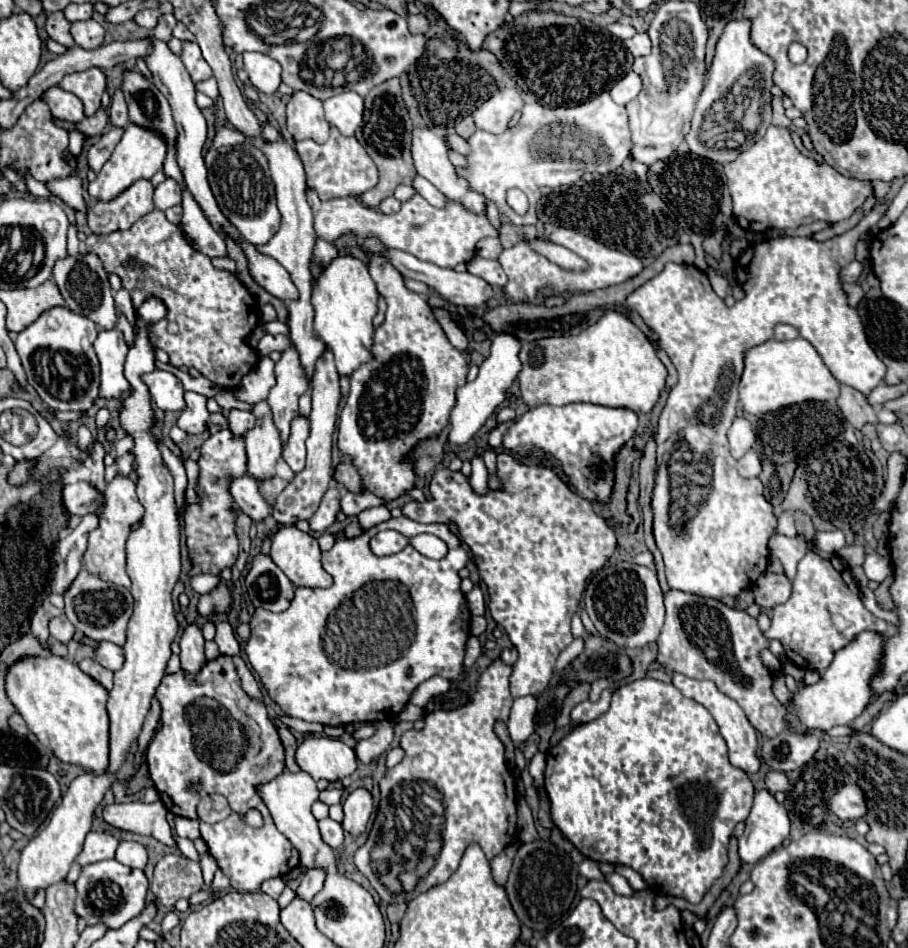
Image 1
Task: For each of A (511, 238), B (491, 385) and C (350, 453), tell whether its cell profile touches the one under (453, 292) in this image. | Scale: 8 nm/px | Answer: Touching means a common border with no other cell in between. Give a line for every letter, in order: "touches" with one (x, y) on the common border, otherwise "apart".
A: apart
B: apart
C: touches (392, 265)

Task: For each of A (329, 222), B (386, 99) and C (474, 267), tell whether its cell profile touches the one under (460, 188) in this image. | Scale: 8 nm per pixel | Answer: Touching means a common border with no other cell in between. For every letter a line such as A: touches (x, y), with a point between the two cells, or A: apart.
A: touches (464, 206)
B: touches (410, 151)
C: apart

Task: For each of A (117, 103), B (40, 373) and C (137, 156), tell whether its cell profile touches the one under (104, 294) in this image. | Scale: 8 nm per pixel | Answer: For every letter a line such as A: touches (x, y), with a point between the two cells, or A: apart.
A: apart
B: touches (82, 315)
C: apart

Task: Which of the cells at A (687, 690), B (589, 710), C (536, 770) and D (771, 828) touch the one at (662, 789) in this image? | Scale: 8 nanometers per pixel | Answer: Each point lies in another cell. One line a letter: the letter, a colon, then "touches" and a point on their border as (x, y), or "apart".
A: touches (716, 725)
B: touches (601, 713)
C: touches (544, 770)
D: touches (751, 806)

